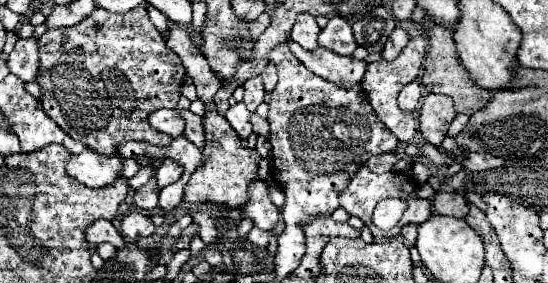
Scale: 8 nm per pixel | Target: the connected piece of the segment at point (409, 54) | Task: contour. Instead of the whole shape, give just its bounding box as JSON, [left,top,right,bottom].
[362,37,426,143]

